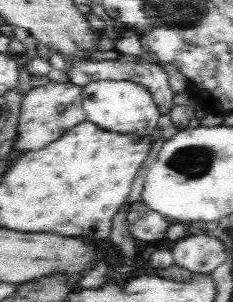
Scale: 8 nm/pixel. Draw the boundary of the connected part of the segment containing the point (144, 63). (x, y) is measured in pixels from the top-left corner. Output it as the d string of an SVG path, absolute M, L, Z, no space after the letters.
M118 52L118 57L114 60L78 60L72 64L72 67L69 68L68 80L76 86L83 87L90 82L96 82L99 80L114 80L120 81L128 79L132 82L140 83L141 85L147 86L148 90L151 90L152 97L155 98L156 105L159 106L160 114L167 113L168 111L174 108L175 104L173 103L174 92L170 88L170 82L168 81L168 75L163 68L164 66L150 56L145 56L144 54L138 55L128 55Z

